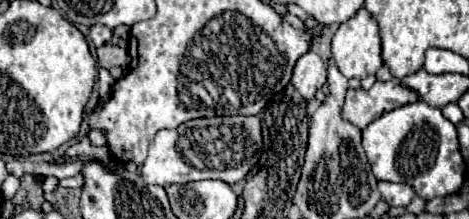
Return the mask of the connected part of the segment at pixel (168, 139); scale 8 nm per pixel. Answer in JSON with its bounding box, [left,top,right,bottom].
[141,116,263,184]

